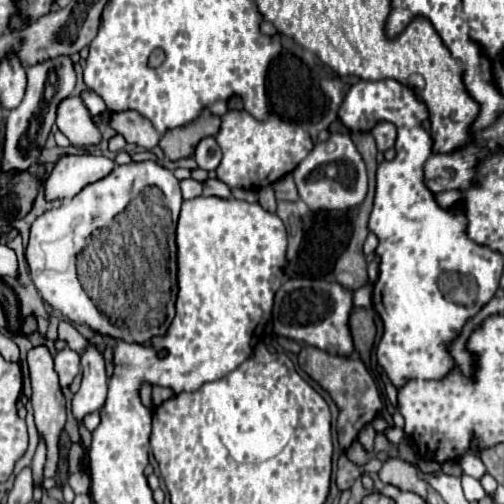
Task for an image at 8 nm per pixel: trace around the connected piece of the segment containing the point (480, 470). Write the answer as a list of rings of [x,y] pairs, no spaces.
[[[466,456],[466,458],[462,458],[458,464],[462,466],[464,474],[474,476],[474,478],[480,478],[480,476],[486,472],[486,468],[484,468],[482,460],[480,460],[480,458],[476,458],[476,456]]]

